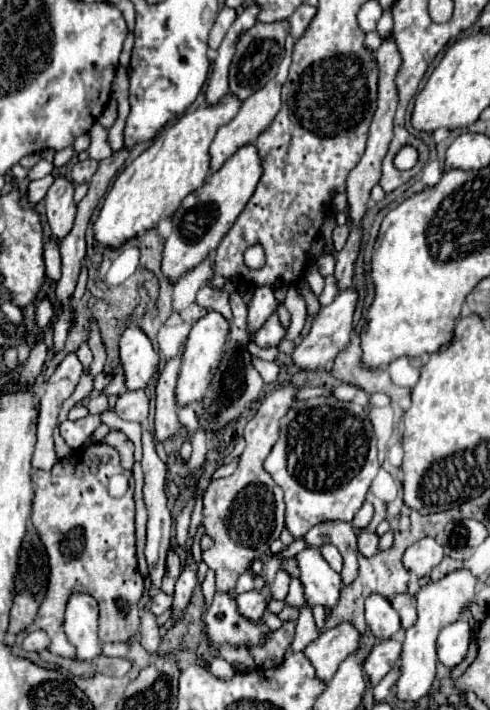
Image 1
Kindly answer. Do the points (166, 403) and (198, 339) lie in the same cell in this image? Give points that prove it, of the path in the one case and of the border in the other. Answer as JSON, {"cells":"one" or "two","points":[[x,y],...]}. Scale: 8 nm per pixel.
{"cells":"two","points":[[180,406],[178,406],[177,403],[176,386],[180,371],[180,362],[182,357],[181,353]]}

